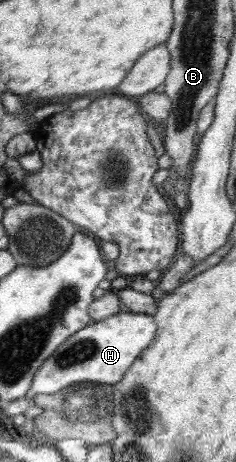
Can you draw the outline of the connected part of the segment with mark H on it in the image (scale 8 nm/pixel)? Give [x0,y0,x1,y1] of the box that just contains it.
[27,313,157,398]

